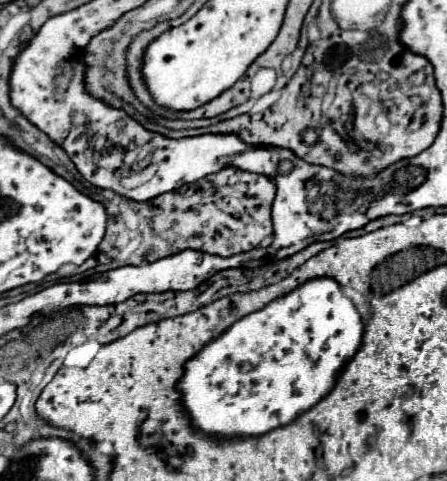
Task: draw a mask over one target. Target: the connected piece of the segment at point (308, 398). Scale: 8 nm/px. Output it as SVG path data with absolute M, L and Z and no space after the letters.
M323 276L307 280L293 292L269 302L263 310L237 320L219 338L205 344L185 362L185 372L177 384L183 410L195 430L213 436L215 440L261 436L279 426L287 426L335 388L337 376L361 346L363 330L365 324L359 310L333 278Z

